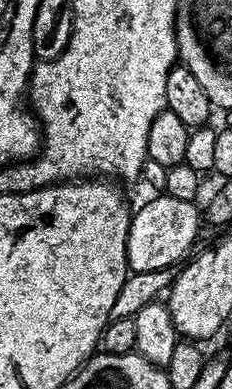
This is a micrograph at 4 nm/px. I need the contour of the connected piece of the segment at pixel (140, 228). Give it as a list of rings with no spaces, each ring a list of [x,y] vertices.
[[[167,195],[159,196],[153,201],[146,202],[140,210],[137,208],[132,214],[130,231],[126,239],[126,255],[131,272],[172,269],[179,266],[193,252],[192,244],[200,233],[200,221],[202,225],[201,206],[199,209],[196,201],[174,199]]]

